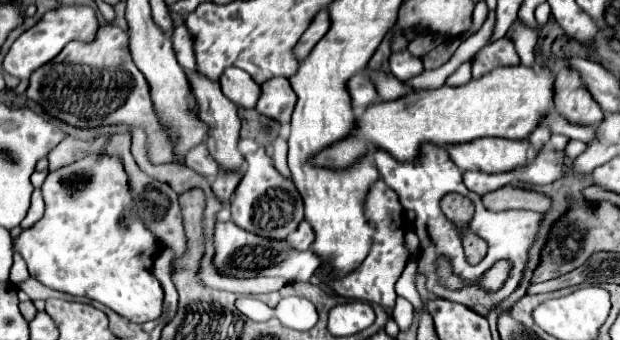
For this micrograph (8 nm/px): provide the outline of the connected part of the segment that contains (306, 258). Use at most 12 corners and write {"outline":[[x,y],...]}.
{"outline":[[217,222],[213,266],[223,276],[309,282],[311,252]]}

